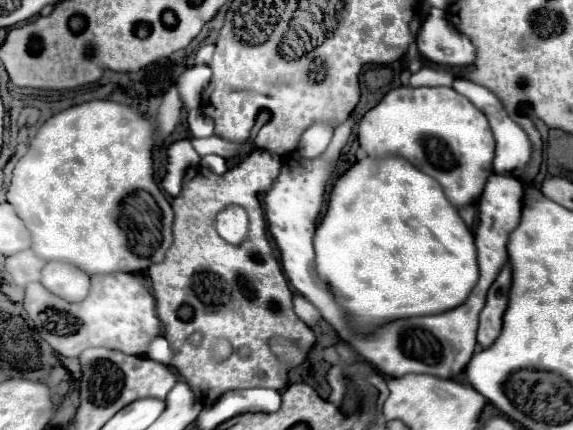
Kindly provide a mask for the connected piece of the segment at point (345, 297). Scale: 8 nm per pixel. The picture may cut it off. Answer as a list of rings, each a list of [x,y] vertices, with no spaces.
[[[386,155],[386,159],[364,157],[334,183],[328,215],[324,215],[314,235],[314,251],[318,275],[326,277],[336,301],[352,317],[350,323],[358,331],[372,331],[392,319],[450,311],[450,307],[464,303],[474,283],[478,283],[472,231],[446,199],[436,179],[396,155]]]

